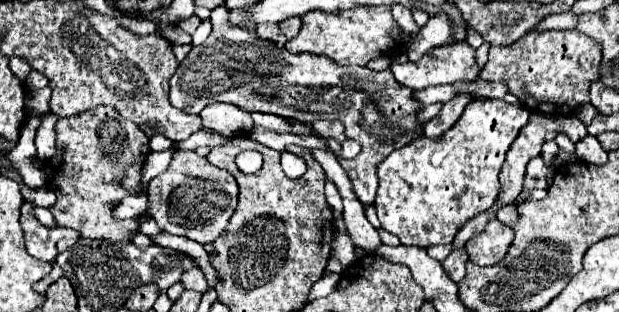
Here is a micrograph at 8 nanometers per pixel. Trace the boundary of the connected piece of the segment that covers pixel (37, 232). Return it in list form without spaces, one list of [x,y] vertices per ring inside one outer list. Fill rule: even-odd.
[[[25,206],[21,210],[21,230],[25,238],[27,252],[39,260],[53,262],[53,258],[58,253],[64,252],[74,246],[77,240],[67,238],[79,238],[75,230],[65,230],[65,228],[45,228],[33,214],[31,206]],[[57,240],[59,240],[57,242]],[[57,244],[57,248],[55,248]]]

